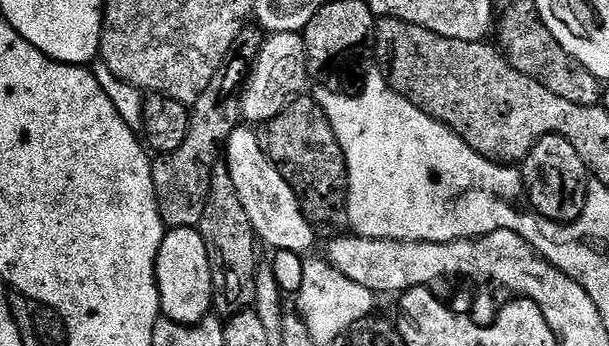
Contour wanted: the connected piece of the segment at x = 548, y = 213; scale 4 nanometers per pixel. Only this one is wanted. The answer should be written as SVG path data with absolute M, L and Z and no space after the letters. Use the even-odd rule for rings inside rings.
M553 133L538 139L522 162L522 189L527 204L548 221L570 225L578 220L586 207L589 184L590 174L586 163L582 163L582 155L578 155L578 151L574 151L566 139Z

